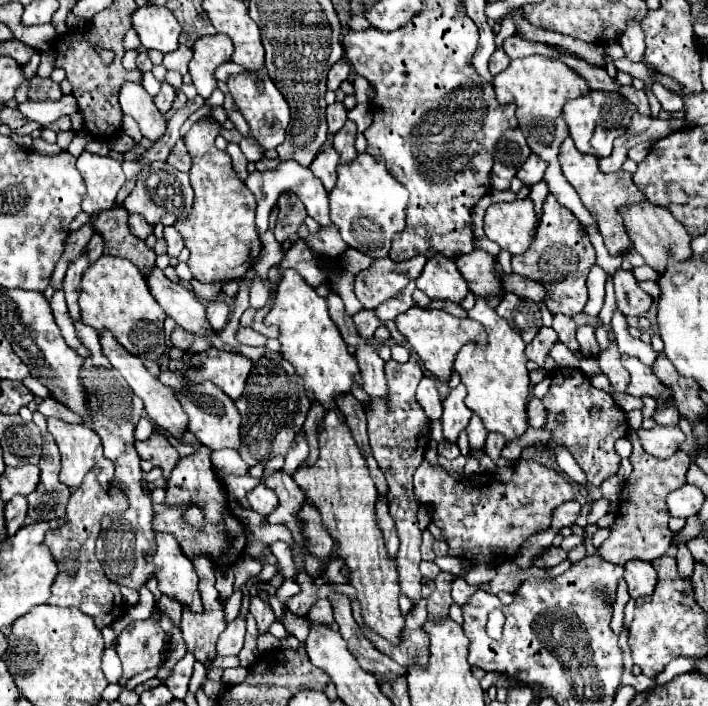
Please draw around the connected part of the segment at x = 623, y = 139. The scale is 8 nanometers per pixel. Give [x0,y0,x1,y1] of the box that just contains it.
[600,114,684,172]

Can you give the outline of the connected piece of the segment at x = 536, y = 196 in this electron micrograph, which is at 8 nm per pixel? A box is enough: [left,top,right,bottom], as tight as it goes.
[529,179,549,222]

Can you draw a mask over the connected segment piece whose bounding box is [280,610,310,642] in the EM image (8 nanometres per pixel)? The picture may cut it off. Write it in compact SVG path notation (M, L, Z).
M286 610L284 618L282 618L280 622L282 622L282 624L284 624L284 628L288 630L288 634L296 636L300 642L304 642L304 640L308 638L308 632L310 632L310 628L308 628L308 622L306 622L304 618L298 618L298 616L294 616L290 610Z

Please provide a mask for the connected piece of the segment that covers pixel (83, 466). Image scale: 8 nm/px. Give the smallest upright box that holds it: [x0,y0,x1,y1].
[48,418,114,488]

